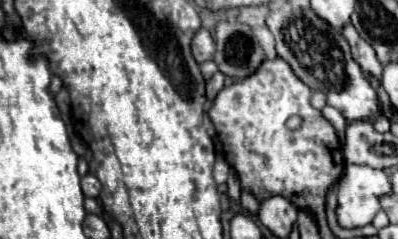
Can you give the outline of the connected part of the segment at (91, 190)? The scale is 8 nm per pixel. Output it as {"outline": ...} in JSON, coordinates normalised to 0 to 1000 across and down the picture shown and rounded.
{"outline":[[[214,728],[204,745],[204,795],[209,795],[214,820],[249,828],[249,787],[254,787],[254,770],[249,770],[249,753],[234,728]]]}

